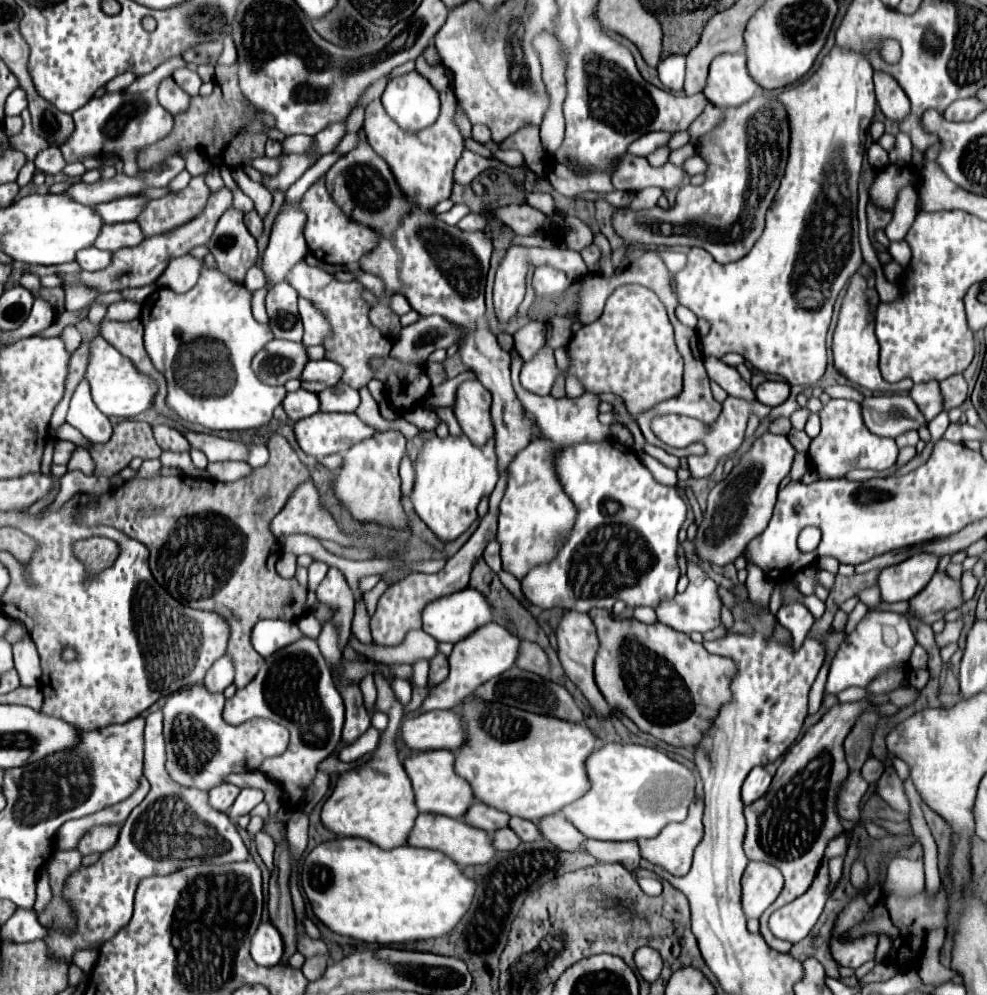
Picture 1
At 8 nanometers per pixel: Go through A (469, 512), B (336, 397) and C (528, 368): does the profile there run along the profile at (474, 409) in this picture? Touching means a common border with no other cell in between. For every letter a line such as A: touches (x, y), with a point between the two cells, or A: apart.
A: touches (475, 443)
B: apart
C: apart

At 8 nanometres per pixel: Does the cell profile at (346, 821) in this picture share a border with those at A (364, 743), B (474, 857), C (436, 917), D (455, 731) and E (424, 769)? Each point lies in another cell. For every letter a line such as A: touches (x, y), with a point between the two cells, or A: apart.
A: touches (377, 744)
B: touches (411, 829)
C: touches (371, 842)
D: touches (400, 725)
E: touches (410, 783)

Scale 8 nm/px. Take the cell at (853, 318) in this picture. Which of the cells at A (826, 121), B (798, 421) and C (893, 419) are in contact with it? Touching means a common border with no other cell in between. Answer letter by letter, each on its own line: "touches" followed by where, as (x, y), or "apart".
A: touches (849, 280)
B: apart
C: touches (889, 394)

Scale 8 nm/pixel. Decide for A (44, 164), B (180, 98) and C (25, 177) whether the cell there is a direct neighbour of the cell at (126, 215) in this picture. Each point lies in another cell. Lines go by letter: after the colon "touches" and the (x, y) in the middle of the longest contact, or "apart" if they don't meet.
A: apart
B: apart
C: apart

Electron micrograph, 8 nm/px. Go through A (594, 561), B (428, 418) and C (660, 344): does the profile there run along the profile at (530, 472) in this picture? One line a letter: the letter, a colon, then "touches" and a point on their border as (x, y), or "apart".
A: touches (568, 497)
B: apart
C: touches (590, 392)

